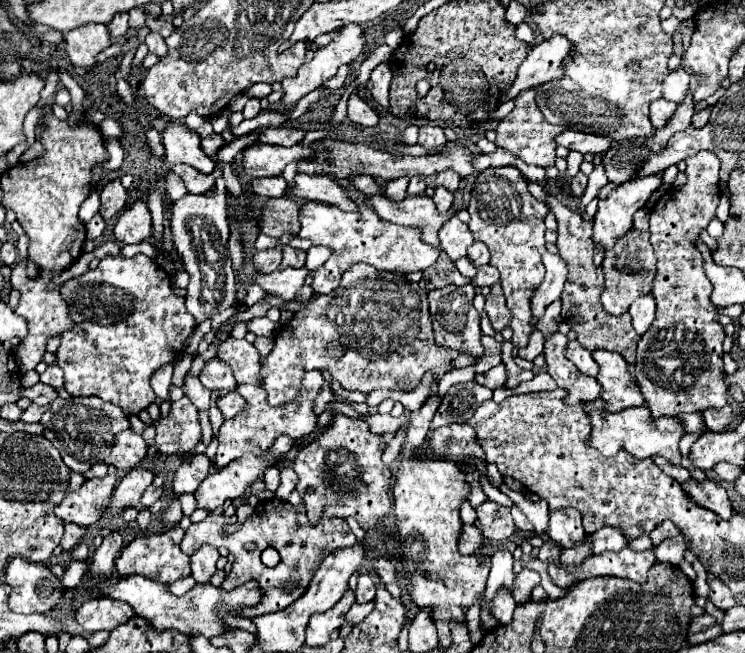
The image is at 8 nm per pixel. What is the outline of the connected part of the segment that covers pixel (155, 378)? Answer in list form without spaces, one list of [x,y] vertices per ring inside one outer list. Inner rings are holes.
[[[168,364],[164,368],[158,368],[152,374],[152,390],[156,392],[156,396],[160,400],[168,400],[168,388],[170,388],[170,380],[172,380],[172,370],[174,370],[174,364]]]

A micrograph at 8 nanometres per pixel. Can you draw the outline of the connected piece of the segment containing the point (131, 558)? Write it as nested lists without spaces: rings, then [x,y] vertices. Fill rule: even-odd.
[[[180,526],[170,528],[162,534],[152,534],[152,536],[136,536],[116,558],[116,574],[120,578],[126,576],[146,576],[154,578],[158,582],[174,582],[190,576],[190,556],[180,550],[184,530]]]

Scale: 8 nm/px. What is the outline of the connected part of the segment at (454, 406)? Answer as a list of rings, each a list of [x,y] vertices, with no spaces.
[[[478,382],[454,384],[442,398],[436,416],[430,424],[430,430],[436,430],[452,422],[466,422],[476,412],[476,408],[490,398],[492,398],[492,390],[484,388]]]

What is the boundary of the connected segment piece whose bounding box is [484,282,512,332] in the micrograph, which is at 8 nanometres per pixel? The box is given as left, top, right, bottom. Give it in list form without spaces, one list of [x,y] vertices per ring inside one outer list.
[[[500,282],[492,286],[492,294],[486,298],[486,308],[484,310],[486,310],[486,314],[488,314],[488,318],[490,318],[490,322],[492,322],[492,326],[494,326],[496,332],[500,332],[504,326],[510,324],[512,314],[506,308]]]

